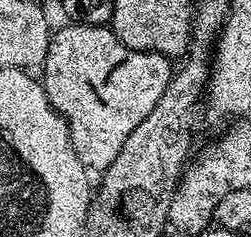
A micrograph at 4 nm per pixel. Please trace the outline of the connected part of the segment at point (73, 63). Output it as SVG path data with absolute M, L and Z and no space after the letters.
M69 22L66 25L66 28L61 28L58 32L56 29L49 38L49 49L43 65L45 93L49 99L50 106L67 122L69 137L73 143L75 154L79 154L79 162L83 162L86 169L94 170L93 168L97 168L96 170L103 170L107 166L111 166L111 162L115 162L115 158L118 156L119 150L123 150L123 142L127 142L127 137L131 134L131 130L135 130L135 126L139 126L139 122L143 122L143 118L147 118L147 114L151 114L151 110L155 110L155 102L159 102L159 98L163 98L163 90L167 90L169 81L173 79L175 68L174 65L169 65L172 64L170 59L163 54L140 52L123 46L123 42L119 42L119 38L114 34L112 27L100 24L82 24L80 22Z

